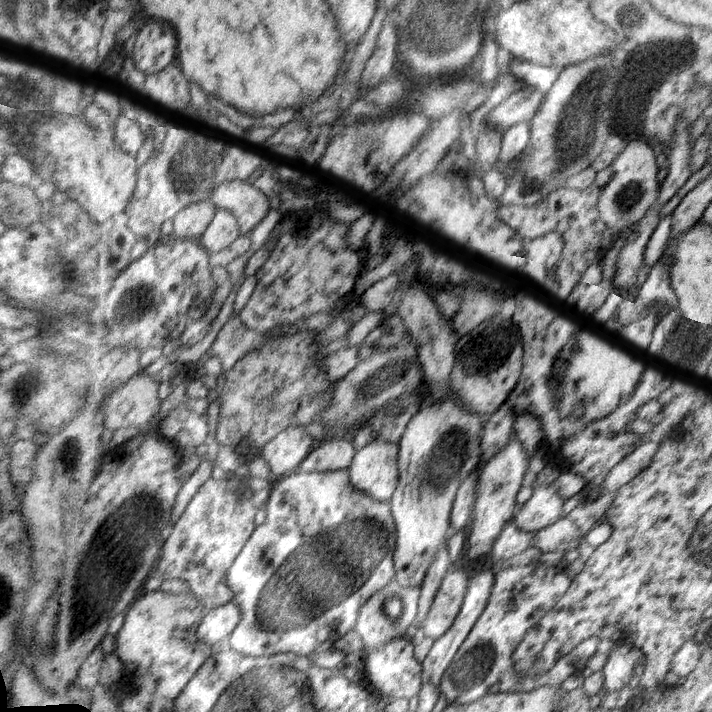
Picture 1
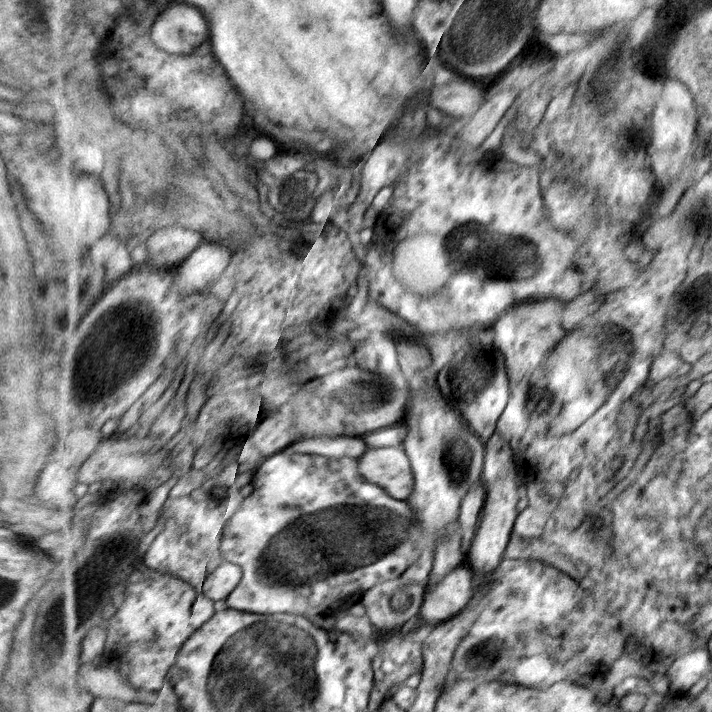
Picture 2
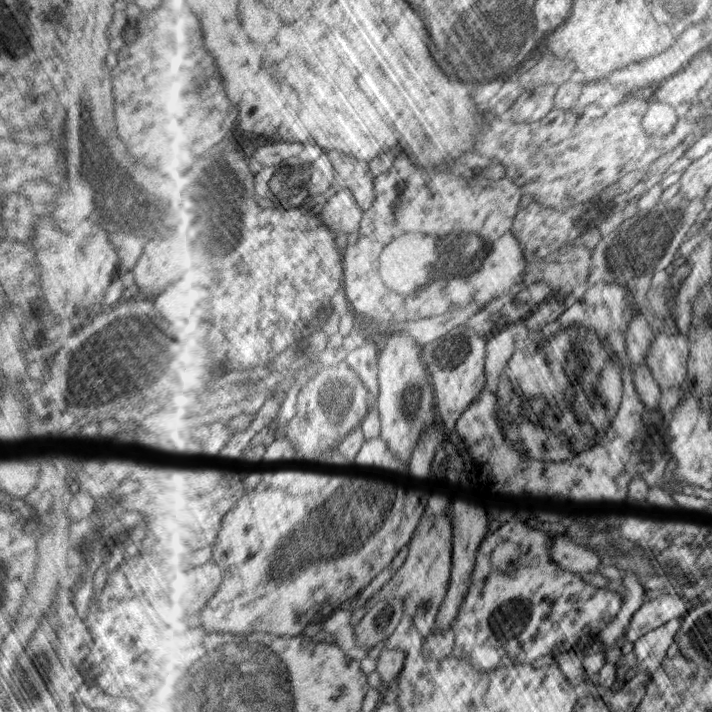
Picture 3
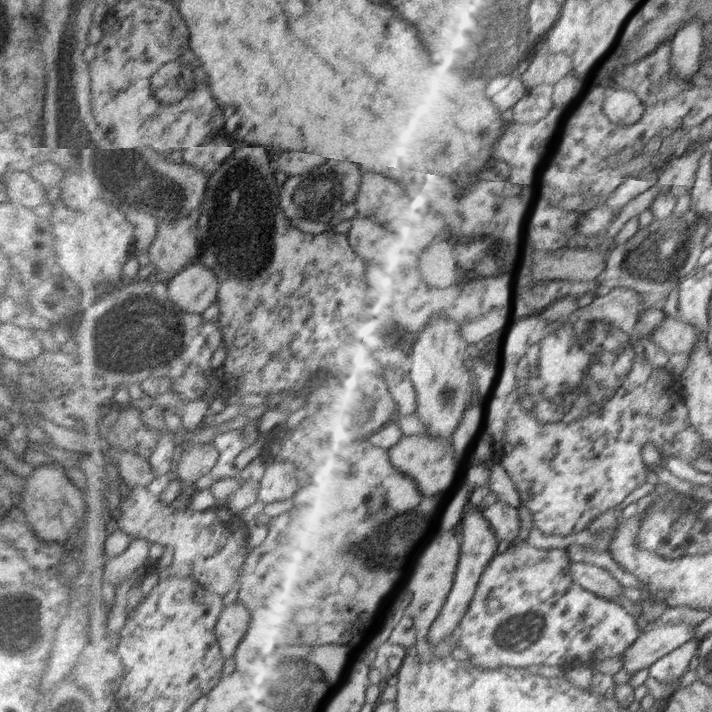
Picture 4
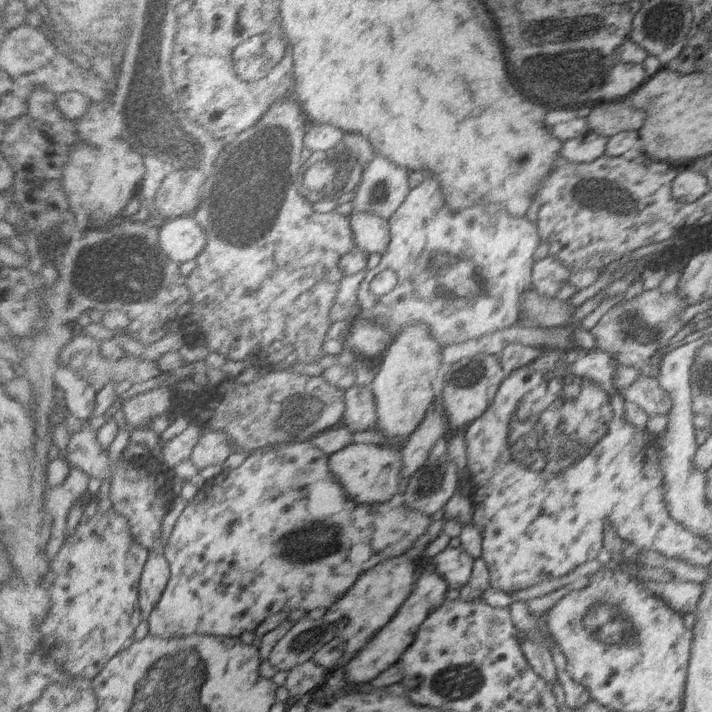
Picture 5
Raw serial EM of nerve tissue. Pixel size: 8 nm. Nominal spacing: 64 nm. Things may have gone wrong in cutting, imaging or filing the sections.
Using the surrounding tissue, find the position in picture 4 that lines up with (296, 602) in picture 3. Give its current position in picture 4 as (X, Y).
(335, 616)

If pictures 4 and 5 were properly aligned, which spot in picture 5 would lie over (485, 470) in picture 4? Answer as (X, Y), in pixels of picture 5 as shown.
(458, 512)

